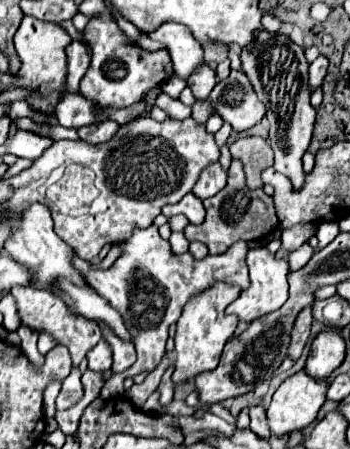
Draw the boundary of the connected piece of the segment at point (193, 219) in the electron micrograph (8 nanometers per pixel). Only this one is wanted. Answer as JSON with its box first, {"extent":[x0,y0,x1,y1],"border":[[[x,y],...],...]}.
{"extent":[161,193,205,225],"border":[[[187,193],[179,203],[175,203],[175,205],[165,205],[161,213],[163,213],[165,217],[173,217],[173,215],[183,213],[183,215],[189,219],[189,223],[193,223],[193,225],[199,225],[199,223],[203,223],[203,219],[205,219],[203,203],[201,203],[199,199],[195,199],[195,195],[189,195],[189,193]]]}

